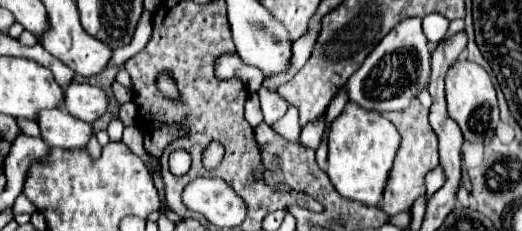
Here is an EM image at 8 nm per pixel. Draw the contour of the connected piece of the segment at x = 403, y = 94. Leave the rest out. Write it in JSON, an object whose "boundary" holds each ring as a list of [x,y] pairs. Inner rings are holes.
{"boundary":[[[421,17],[403,19],[403,23],[397,23],[389,35],[383,37],[383,41],[371,51],[371,55],[367,55],[363,65],[347,81],[349,101],[375,111],[401,111],[419,95],[421,89],[427,87],[433,47],[423,33],[421,21]]]}

